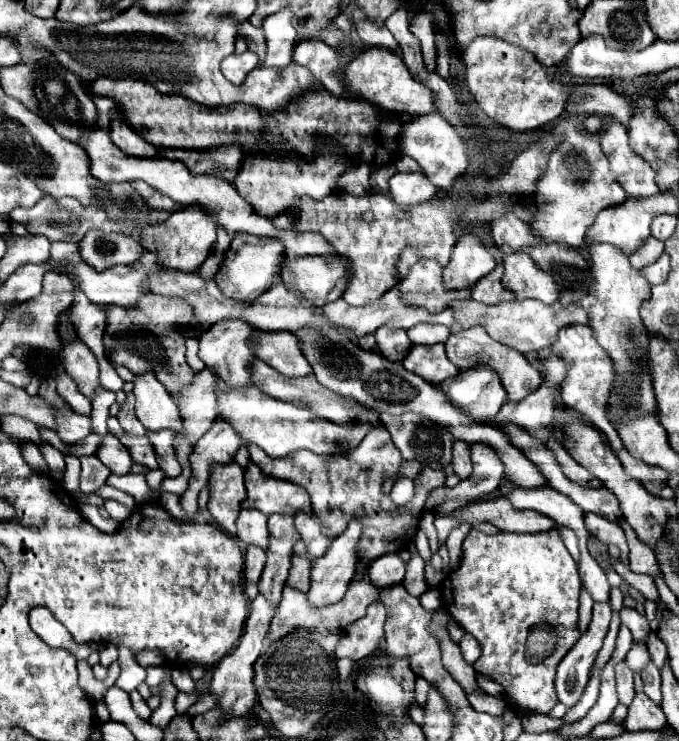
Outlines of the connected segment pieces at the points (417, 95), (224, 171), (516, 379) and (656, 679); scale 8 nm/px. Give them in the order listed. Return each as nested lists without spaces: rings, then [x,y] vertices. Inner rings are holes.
[[[370,48],[370,50],[362,52],[360,56],[356,56],[348,64],[346,80],[348,80],[348,84],[352,84],[352,88],[356,88],[356,92],[360,92],[360,96],[364,100],[368,100],[374,106],[388,110],[388,112],[418,116],[418,114],[430,114],[430,112],[438,110],[432,90],[426,88],[424,84],[420,84],[408,72],[404,60],[398,54],[384,50],[384,48]],[[388,106],[404,106],[404,108],[388,108]]]
[[[220,146],[220,148],[208,148],[208,150],[170,150],[162,152],[160,156],[172,156],[184,162],[192,174],[218,174],[226,180],[234,180],[240,162],[244,158],[244,150],[240,146]]]
[[[480,326],[452,332],[448,336],[448,340],[446,340],[444,346],[446,346],[446,354],[448,354],[450,362],[456,364],[460,370],[476,366],[476,364],[488,364],[488,366],[492,366],[498,372],[504,390],[508,392],[508,400],[522,400],[528,392],[532,392],[532,388],[536,388],[536,384],[540,384],[540,372],[536,372],[536,366],[532,366],[524,358],[524,354],[520,354],[514,348],[508,348],[504,344],[498,344]]]
[[[652,662],[642,670],[642,682],[644,682],[644,694],[652,702],[660,704],[660,672],[654,668]]]

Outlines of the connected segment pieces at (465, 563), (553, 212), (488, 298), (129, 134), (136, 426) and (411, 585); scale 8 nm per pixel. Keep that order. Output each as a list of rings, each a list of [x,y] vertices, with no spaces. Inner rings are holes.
[[[474,526],[468,532],[468,536],[464,538],[462,548],[464,548],[464,552],[462,552],[462,560],[460,560],[458,568],[452,570],[448,574],[448,578],[442,582],[442,600],[444,600],[444,608],[450,612],[450,616],[468,634],[472,634],[482,646],[482,656],[474,662],[474,670],[480,674],[486,674],[494,682],[498,682],[504,688],[504,694],[512,706],[516,706],[520,710],[528,710],[528,712],[548,714],[558,702],[556,692],[554,692],[556,666],[564,658],[564,654],[576,644],[578,632],[580,632],[578,630],[578,608],[581,580],[575,561],[564,548],[558,530],[540,532],[540,534],[498,532],[494,536],[488,536]],[[540,622],[554,626],[554,630],[558,632],[558,646],[546,658],[544,658],[544,654],[542,654],[542,658],[536,658],[538,652],[530,654],[528,644],[526,644],[528,630]]]
[[[580,130],[574,134],[574,138],[570,140],[562,140],[548,156],[548,166],[544,176],[536,182],[536,196],[540,196],[540,212],[532,218],[530,226],[532,232],[536,232],[536,236],[544,236],[544,240],[552,240],[552,242],[562,242],[568,246],[582,246],[584,244],[584,234],[588,230],[588,226],[596,220],[596,216],[612,206],[620,202],[620,182],[616,180],[616,176],[610,172],[608,160],[600,150],[600,144],[596,140],[594,134]]]
[[[498,264],[494,272],[480,278],[472,288],[472,300],[482,304],[498,304],[498,302],[514,300],[514,294],[502,286],[502,272],[504,268],[502,264]]]
[[[112,120],[110,122],[110,140],[128,156],[140,156],[140,158],[152,158],[158,154],[158,148],[142,140],[138,134],[132,132],[128,124],[122,120]]]
[[[128,394],[128,400],[121,405],[120,412],[118,412],[118,420],[120,420],[120,426],[122,426],[130,436],[144,436],[146,430],[144,430],[144,426],[140,424],[140,420],[138,420],[136,414],[134,414],[134,406],[134,394]]]
[[[412,552],[410,562],[406,566],[406,578],[404,578],[404,586],[408,588],[408,592],[412,592],[414,596],[420,596],[422,592],[426,592],[430,586],[426,584],[424,578],[424,560],[420,558],[418,552]]]

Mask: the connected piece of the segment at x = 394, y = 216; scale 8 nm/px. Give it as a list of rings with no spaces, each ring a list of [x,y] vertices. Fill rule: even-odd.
[[[332,192],[324,200],[300,200],[300,224],[280,224],[284,230],[294,232],[320,232],[326,242],[350,262],[350,274],[342,298],[354,306],[366,306],[380,298],[396,284],[396,260],[400,252],[410,246],[418,256],[428,256],[446,266],[450,252],[460,232],[460,222],[438,202],[424,202],[410,208],[410,214],[398,210],[390,194],[370,192],[352,196],[348,192]]]

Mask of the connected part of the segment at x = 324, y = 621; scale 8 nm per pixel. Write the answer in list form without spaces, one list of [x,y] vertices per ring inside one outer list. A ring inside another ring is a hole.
[[[354,574],[350,586],[348,586],[348,592],[346,596],[332,604],[332,606],[324,606],[324,608],[316,608],[316,606],[310,606],[308,598],[304,592],[300,592],[298,588],[290,588],[290,586],[284,586],[284,592],[282,592],[282,600],[280,600],[280,606],[276,610],[276,616],[272,618],[272,628],[268,632],[268,638],[270,640],[276,640],[276,638],[282,638],[290,632],[294,632],[296,628],[306,628],[310,632],[322,632],[322,634],[328,634],[328,632],[342,632],[346,626],[350,626],[352,622],[356,622],[358,618],[362,618],[366,614],[366,608],[380,600],[380,588],[376,584],[370,582],[368,574]]]

